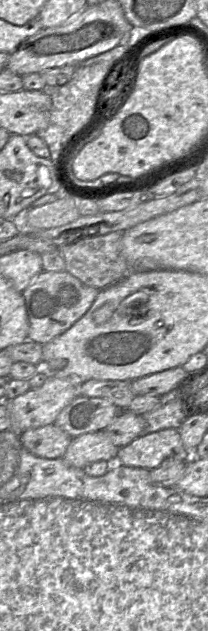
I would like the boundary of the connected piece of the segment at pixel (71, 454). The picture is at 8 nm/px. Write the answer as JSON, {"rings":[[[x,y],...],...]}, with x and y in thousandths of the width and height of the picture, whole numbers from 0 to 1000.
{"rings":[[[481,681],[356,693],[298,727],[351,740],[404,743],[447,732],[558,731],[572,712],[519,686]]]}

